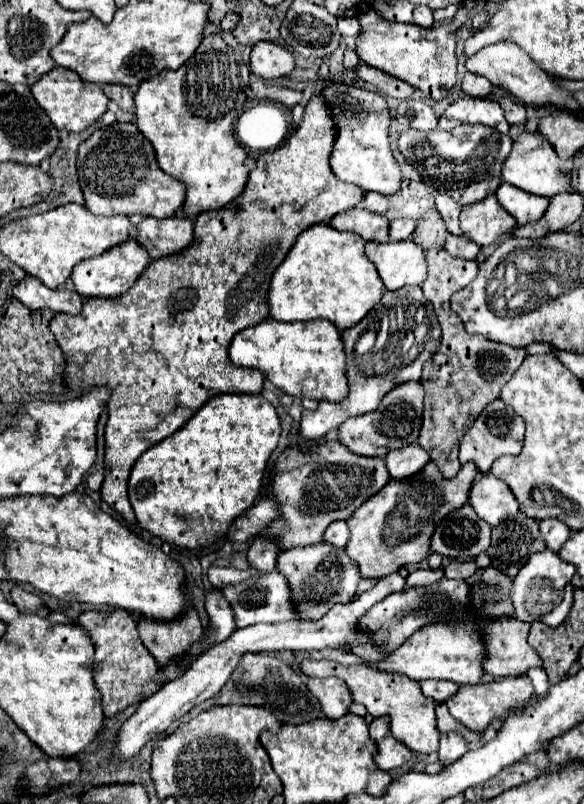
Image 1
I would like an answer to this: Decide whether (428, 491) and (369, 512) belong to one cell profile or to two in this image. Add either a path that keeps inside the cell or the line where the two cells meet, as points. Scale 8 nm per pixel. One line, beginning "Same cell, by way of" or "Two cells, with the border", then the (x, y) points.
Same cell, by way of (392, 490)

